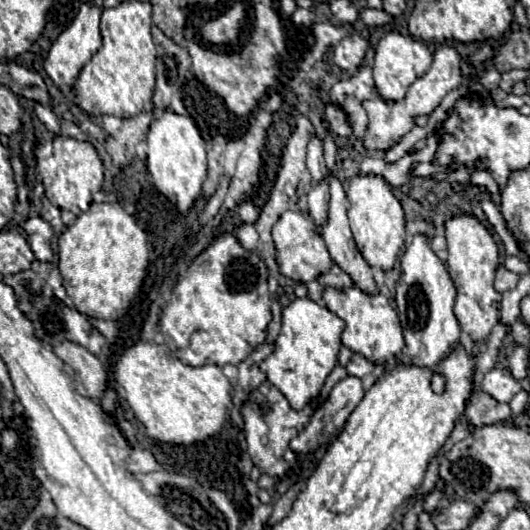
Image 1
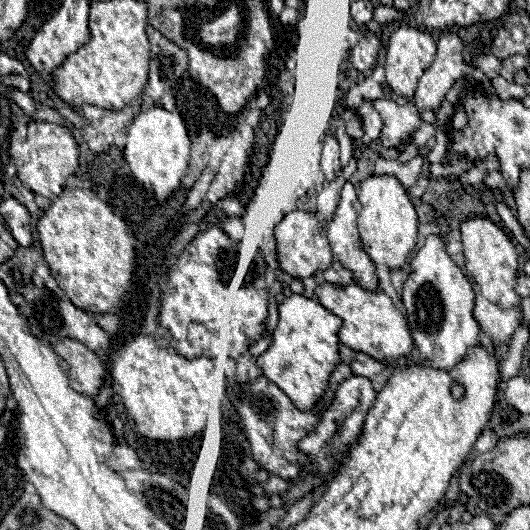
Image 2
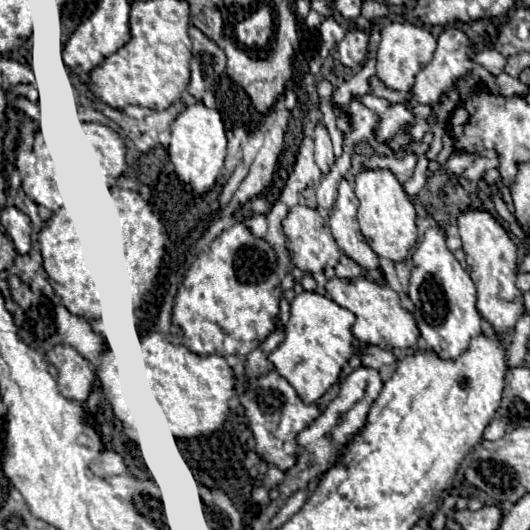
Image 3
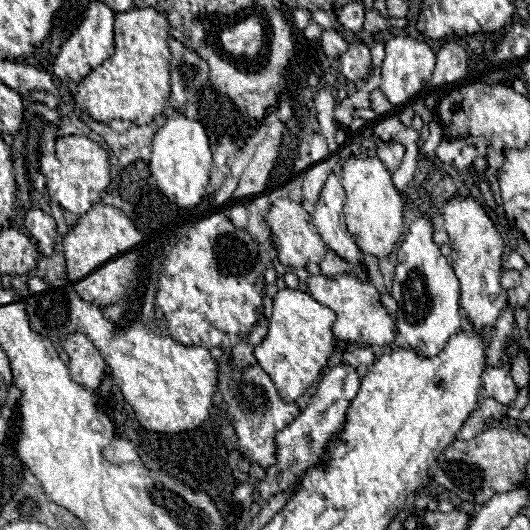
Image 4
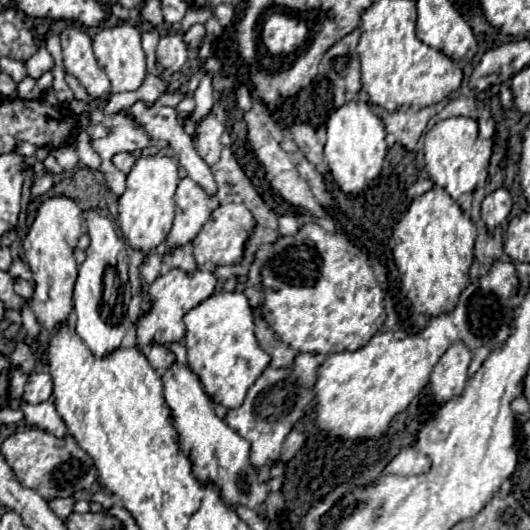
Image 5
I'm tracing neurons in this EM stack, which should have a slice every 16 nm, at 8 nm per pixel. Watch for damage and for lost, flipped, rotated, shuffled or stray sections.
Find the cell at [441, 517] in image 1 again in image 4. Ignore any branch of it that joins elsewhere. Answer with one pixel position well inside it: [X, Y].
[455, 523]

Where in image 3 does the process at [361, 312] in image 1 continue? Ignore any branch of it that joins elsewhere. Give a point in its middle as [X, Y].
[382, 320]

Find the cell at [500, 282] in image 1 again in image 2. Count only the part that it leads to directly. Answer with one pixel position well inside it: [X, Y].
[526, 286]

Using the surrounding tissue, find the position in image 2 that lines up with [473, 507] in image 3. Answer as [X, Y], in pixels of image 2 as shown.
[465, 519]

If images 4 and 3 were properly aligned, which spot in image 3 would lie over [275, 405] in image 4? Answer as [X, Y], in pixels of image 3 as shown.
[294, 407]

